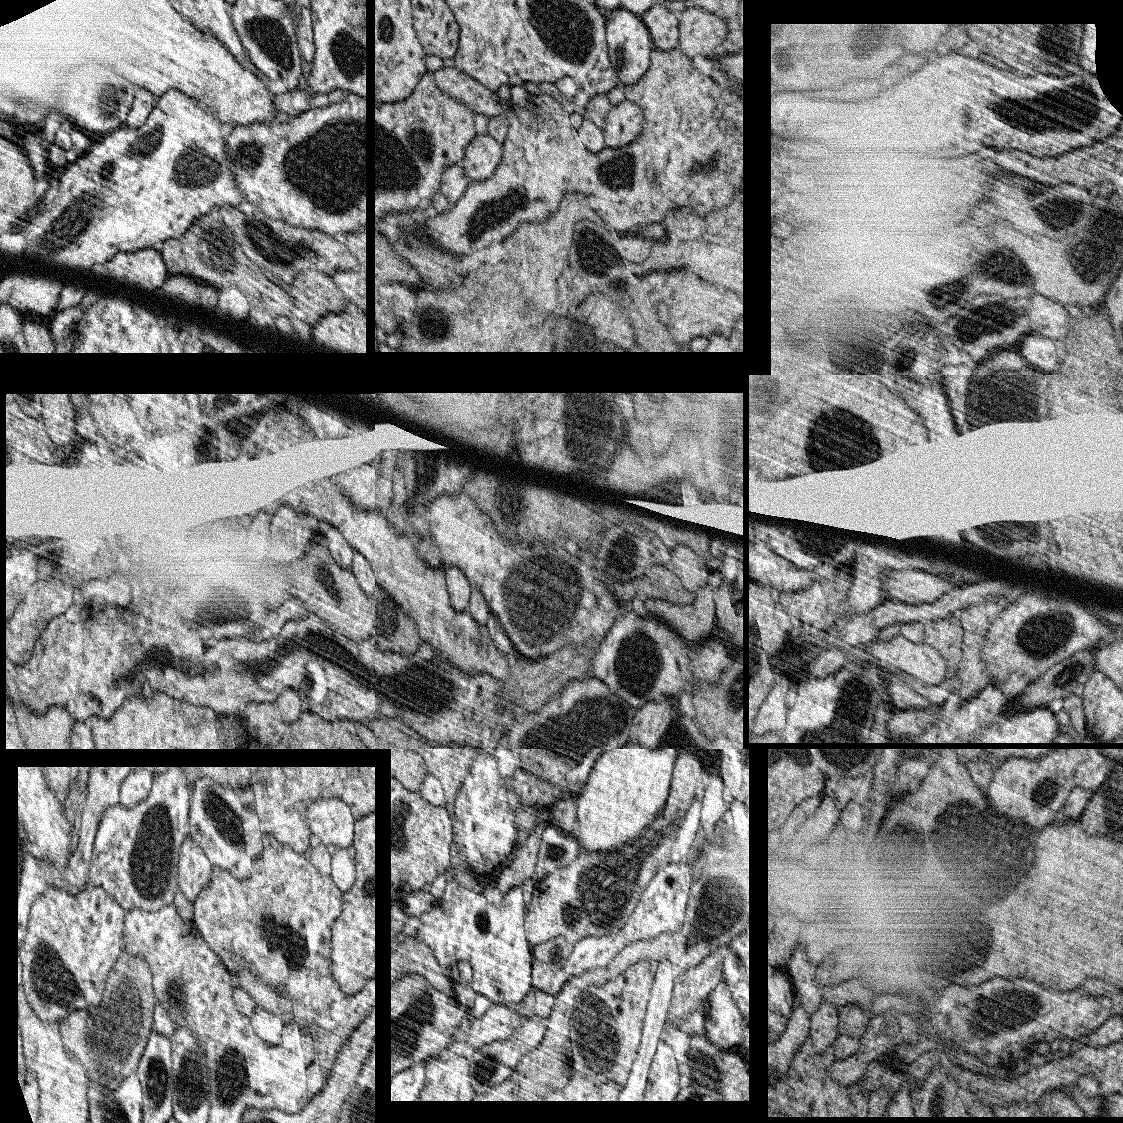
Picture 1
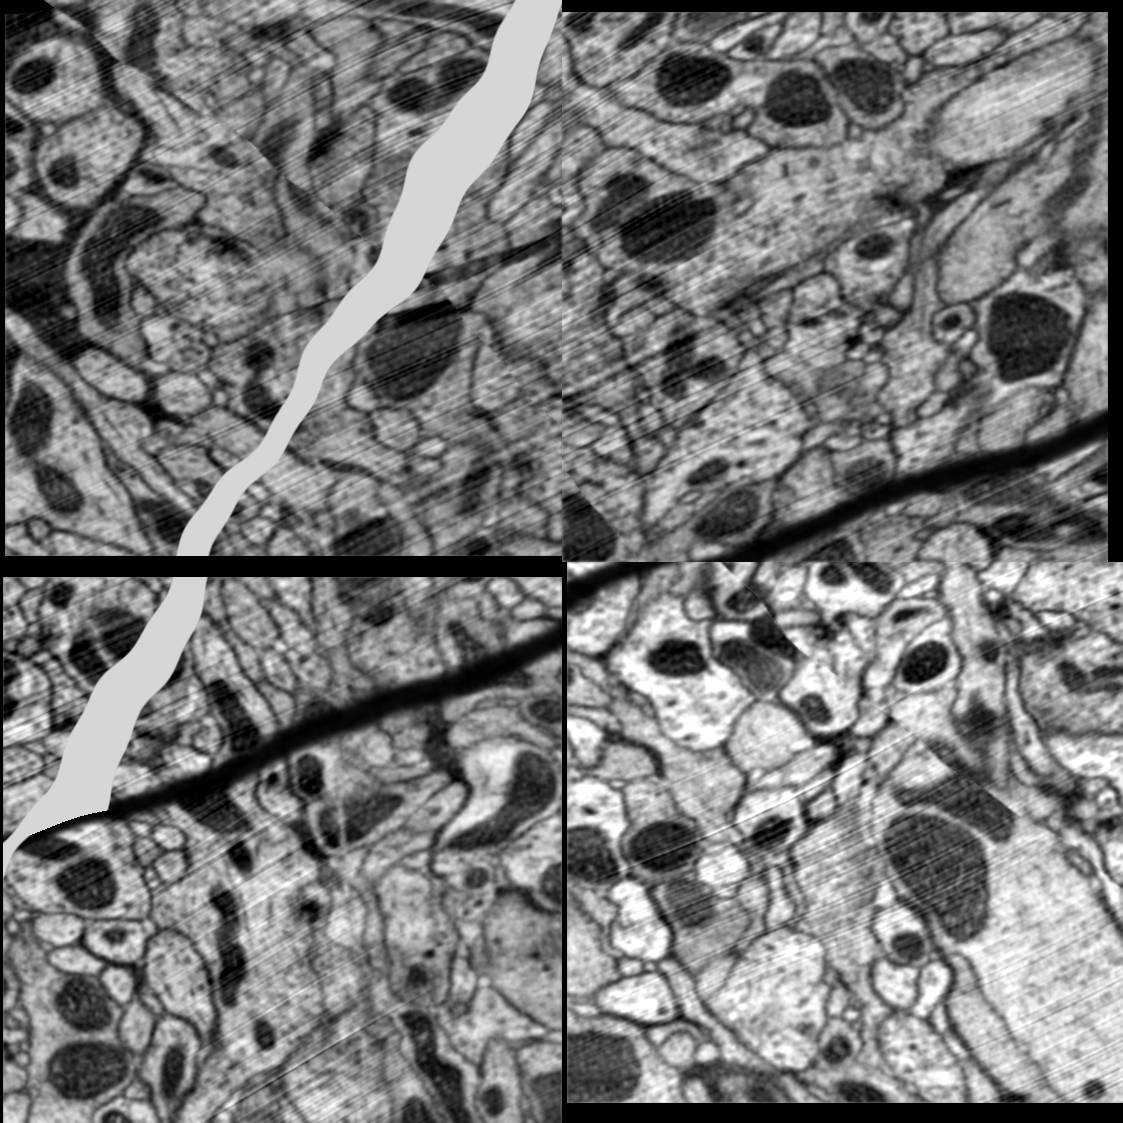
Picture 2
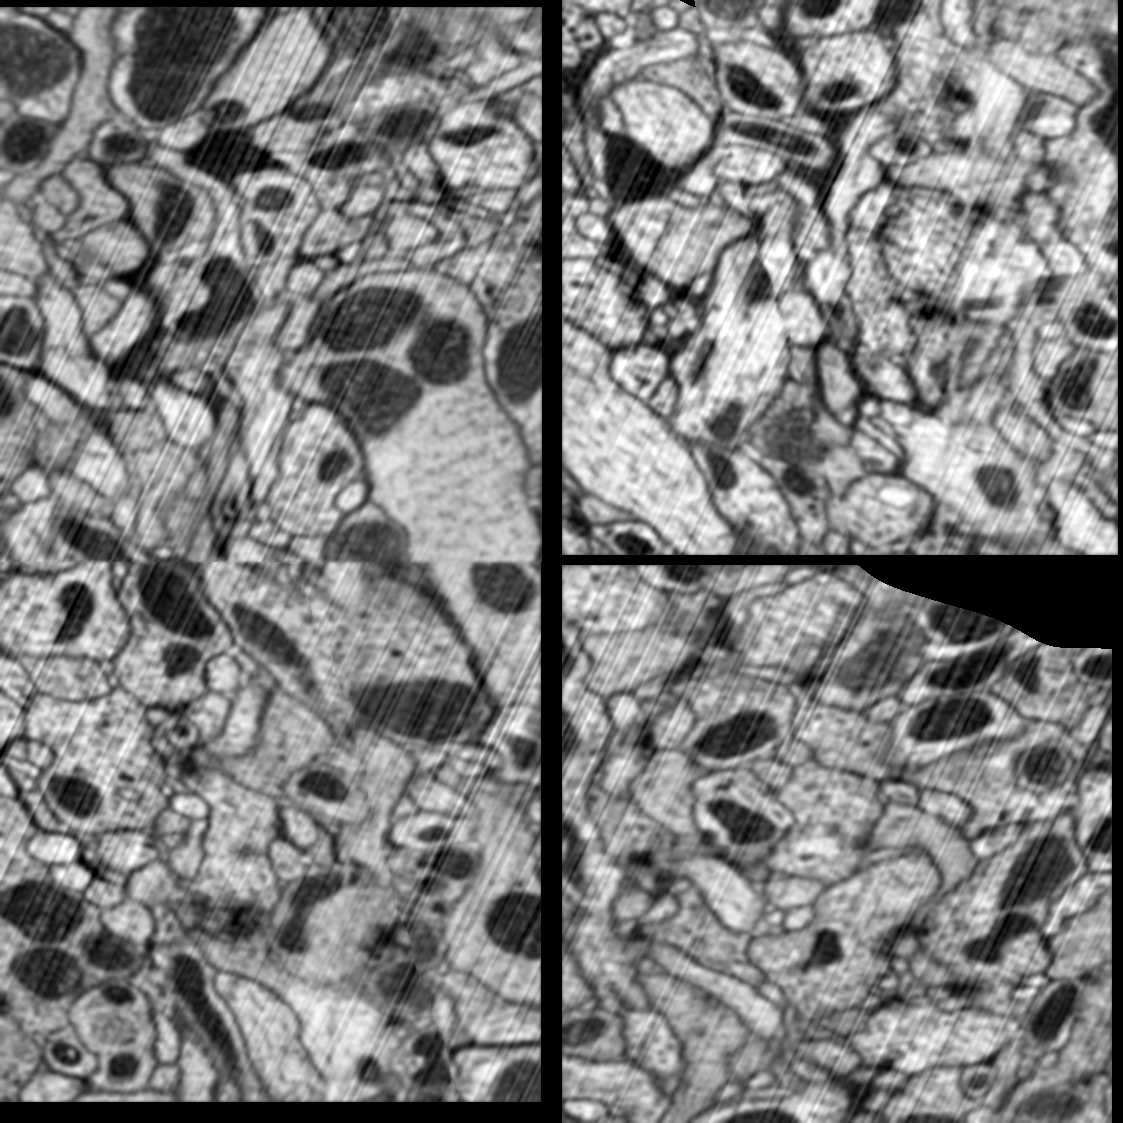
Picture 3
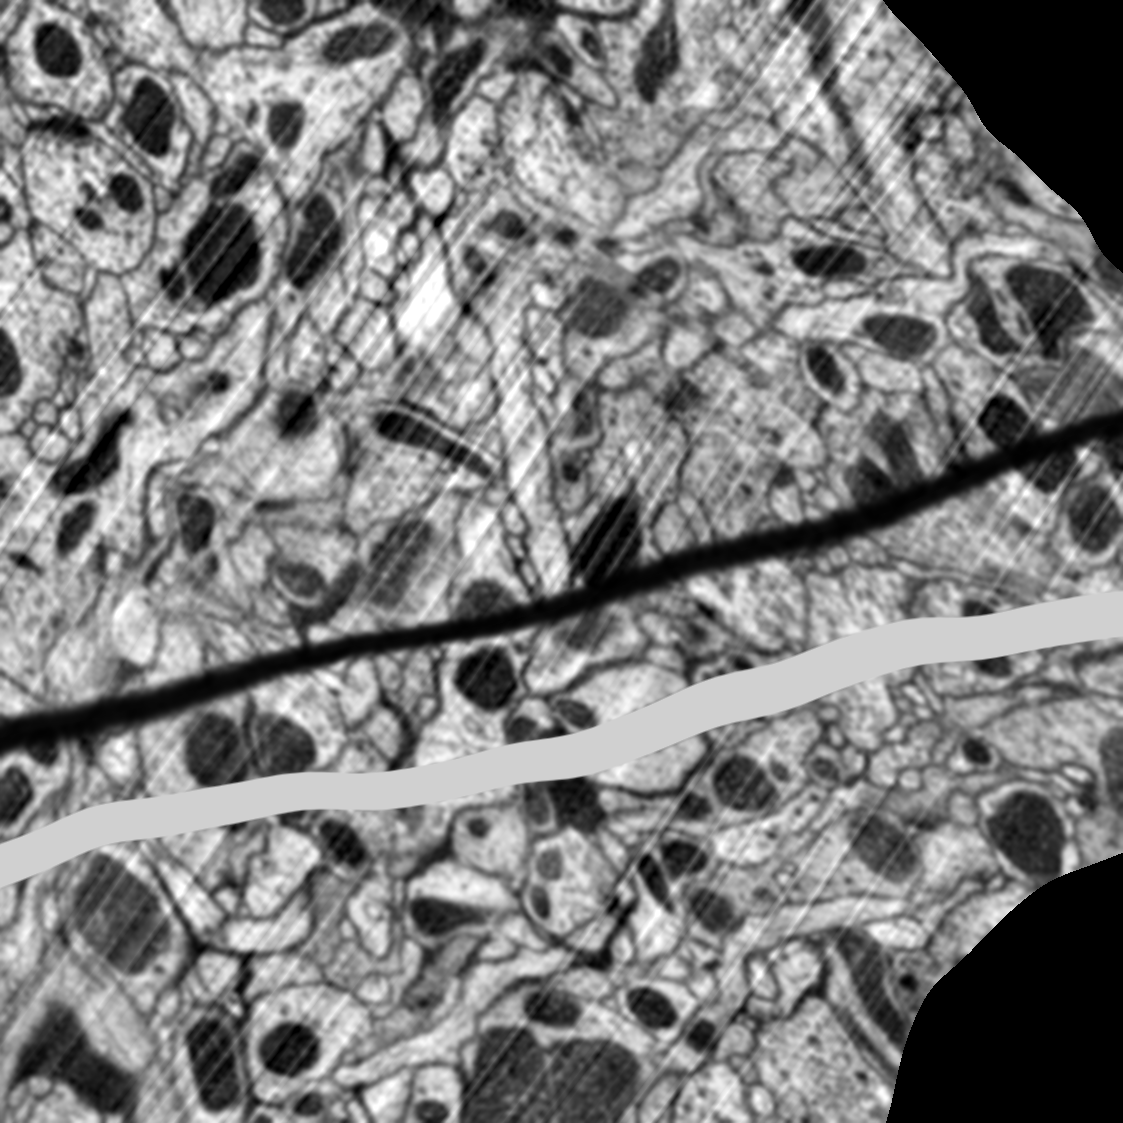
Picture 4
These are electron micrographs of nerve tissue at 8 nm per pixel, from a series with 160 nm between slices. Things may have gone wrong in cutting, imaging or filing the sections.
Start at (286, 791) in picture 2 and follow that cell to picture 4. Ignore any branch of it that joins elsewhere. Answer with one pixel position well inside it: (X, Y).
(154, 516)

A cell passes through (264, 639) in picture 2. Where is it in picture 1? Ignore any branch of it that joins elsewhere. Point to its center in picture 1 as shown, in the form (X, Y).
(314, 294)

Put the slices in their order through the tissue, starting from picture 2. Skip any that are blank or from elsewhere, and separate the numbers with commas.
2, 4, 1, 3

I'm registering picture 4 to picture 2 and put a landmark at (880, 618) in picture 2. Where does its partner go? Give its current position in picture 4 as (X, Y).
(648, 935)

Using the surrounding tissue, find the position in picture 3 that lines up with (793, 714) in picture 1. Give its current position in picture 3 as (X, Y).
(191, 268)

